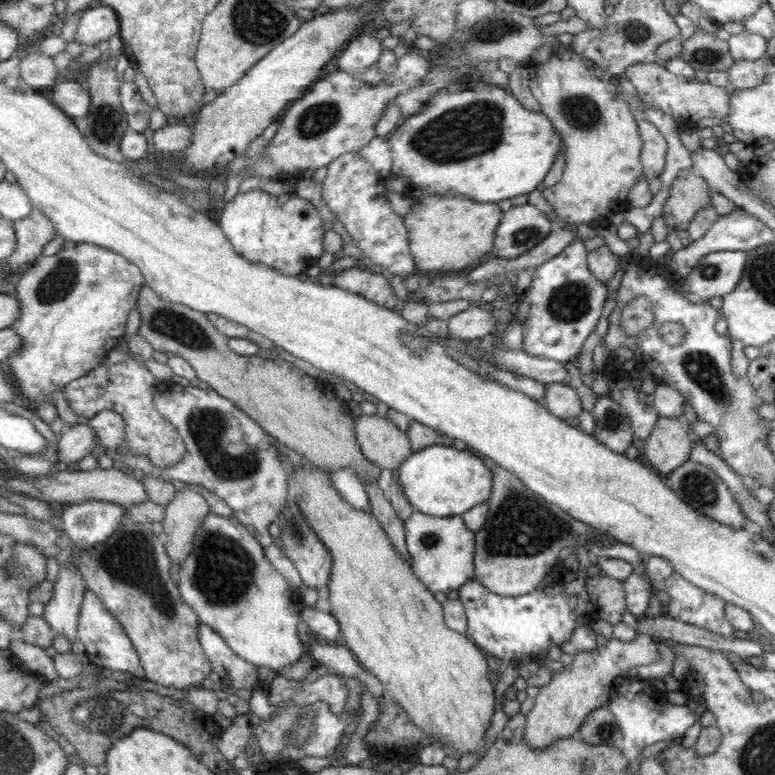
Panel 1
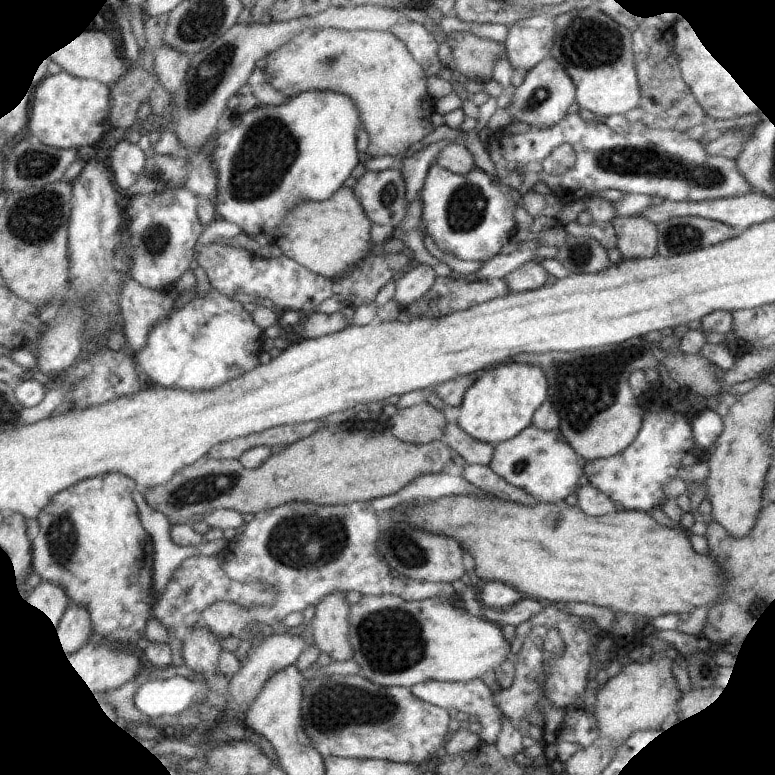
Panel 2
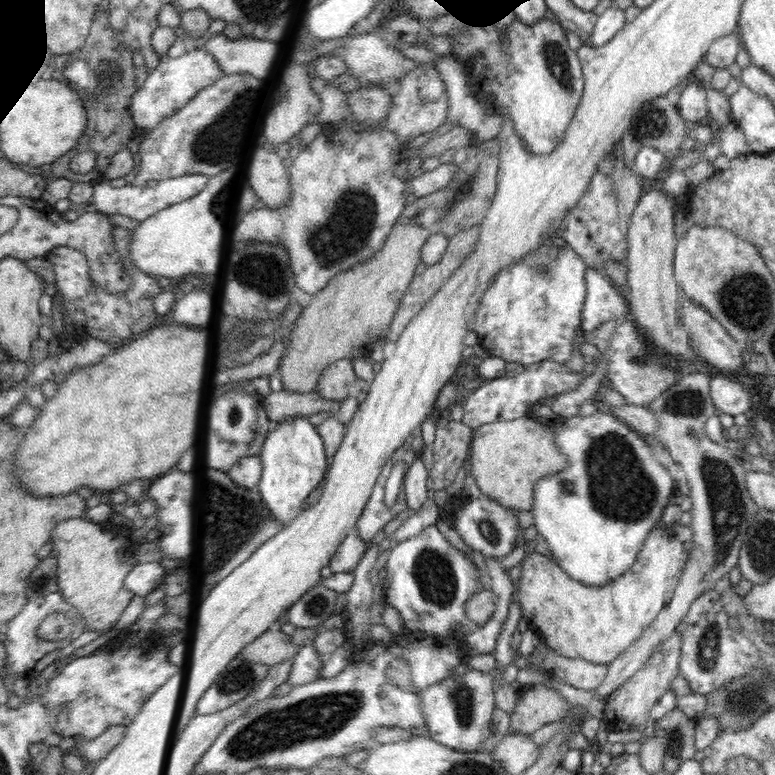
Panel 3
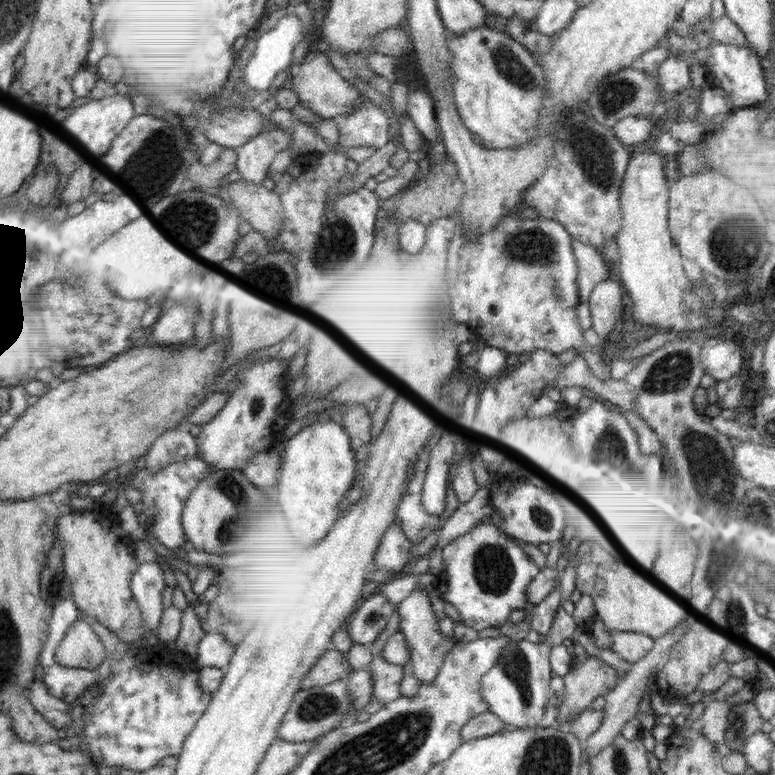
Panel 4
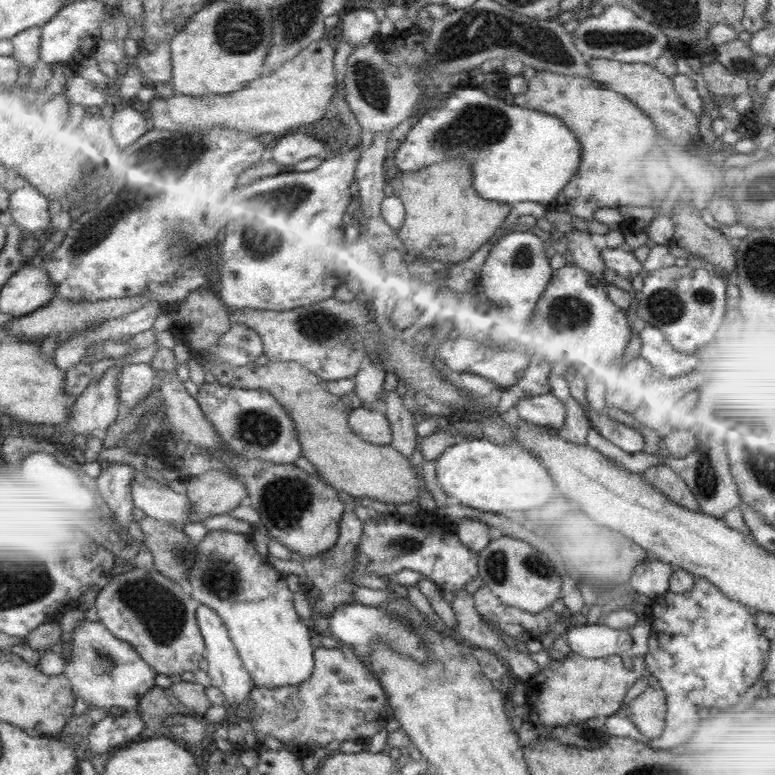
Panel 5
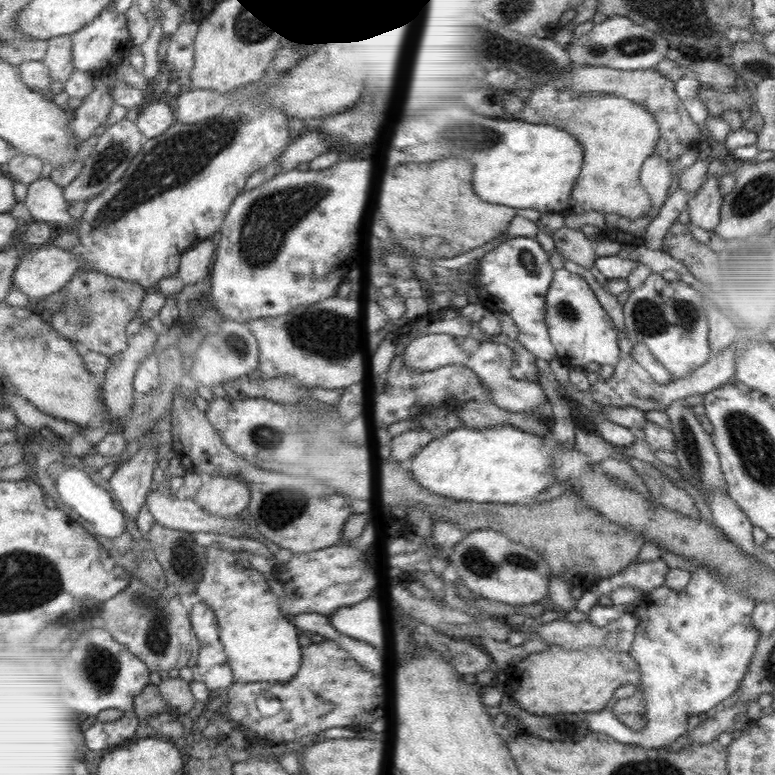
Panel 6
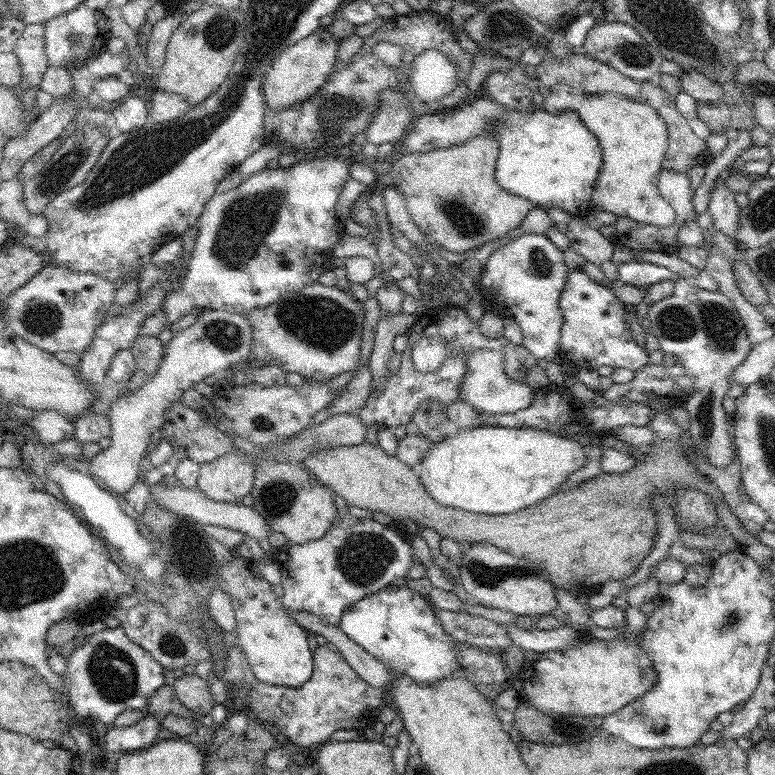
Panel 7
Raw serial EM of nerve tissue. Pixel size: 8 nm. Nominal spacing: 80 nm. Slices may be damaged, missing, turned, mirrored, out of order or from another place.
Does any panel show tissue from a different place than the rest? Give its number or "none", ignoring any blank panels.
none

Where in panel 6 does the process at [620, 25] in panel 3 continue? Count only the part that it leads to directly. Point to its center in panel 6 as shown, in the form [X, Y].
[46, 201]

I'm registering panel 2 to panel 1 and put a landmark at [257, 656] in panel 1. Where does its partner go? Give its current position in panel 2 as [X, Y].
[466, 668]

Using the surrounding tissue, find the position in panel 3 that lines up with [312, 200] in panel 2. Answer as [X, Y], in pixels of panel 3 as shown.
[541, 474]

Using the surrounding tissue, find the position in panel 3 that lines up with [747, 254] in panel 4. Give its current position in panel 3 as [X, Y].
[751, 306]

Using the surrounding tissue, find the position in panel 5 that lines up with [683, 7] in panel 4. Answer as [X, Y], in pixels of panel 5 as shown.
[5, 81]

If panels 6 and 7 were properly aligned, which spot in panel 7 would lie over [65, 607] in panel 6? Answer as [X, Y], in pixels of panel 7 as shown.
[73, 602]

